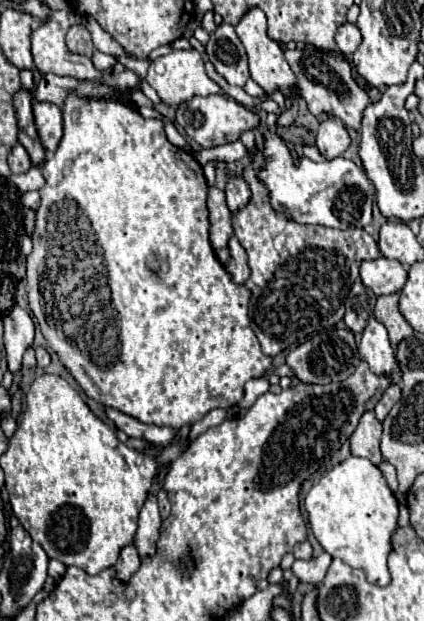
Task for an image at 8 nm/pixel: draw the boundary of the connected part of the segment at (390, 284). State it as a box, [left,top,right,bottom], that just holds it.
[360,257,406,295]

